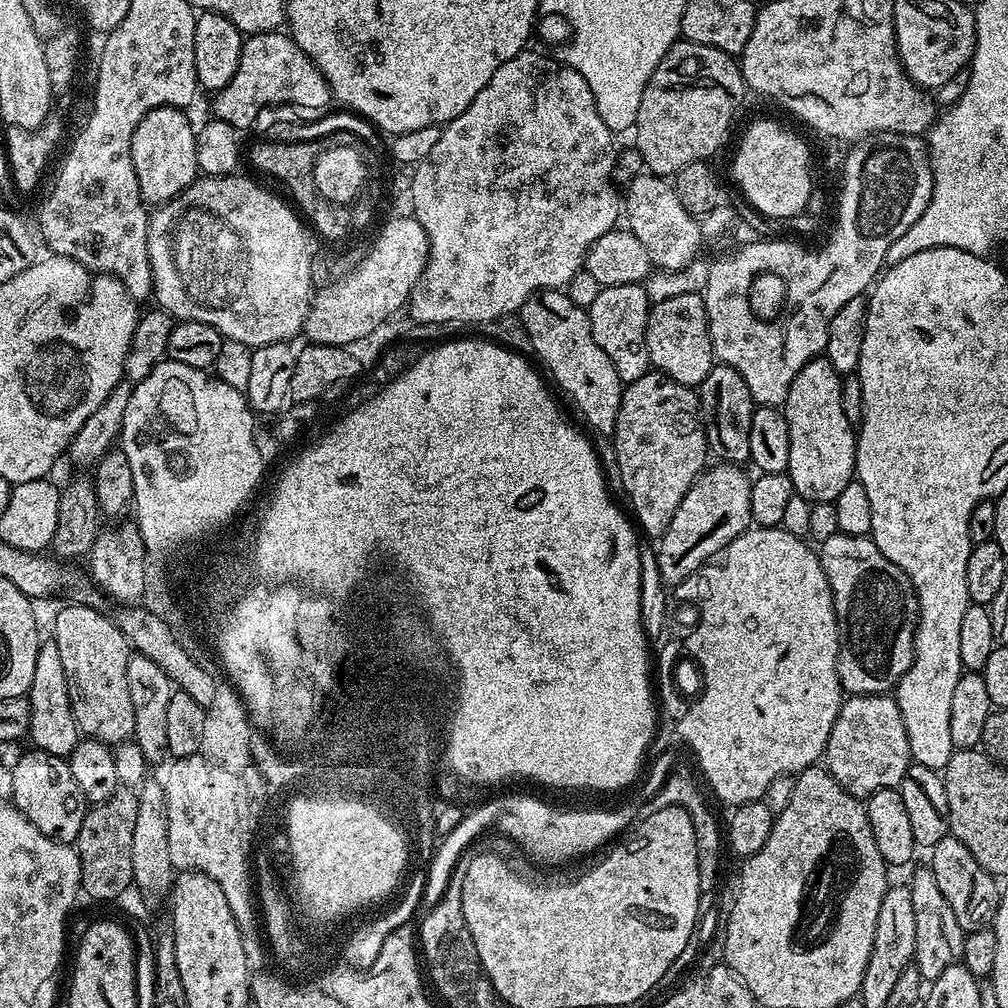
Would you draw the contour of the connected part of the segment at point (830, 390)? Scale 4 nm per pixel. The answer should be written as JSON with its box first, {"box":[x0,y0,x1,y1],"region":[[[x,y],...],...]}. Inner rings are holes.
{"box":[782,358,857,504],"region":[[[817,358],[806,362],[802,370],[798,370],[798,378],[790,382],[790,390],[786,394],[782,411],[790,430],[790,462],[787,474],[792,479],[796,495],[809,504],[831,504],[846,490],[846,486],[856,474],[856,434],[857,429],[846,418],[842,411],[841,373],[830,366],[826,358]]]}

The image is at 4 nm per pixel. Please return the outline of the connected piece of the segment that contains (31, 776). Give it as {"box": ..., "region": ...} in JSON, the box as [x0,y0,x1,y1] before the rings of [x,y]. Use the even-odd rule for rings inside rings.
{"box":[10,750,86,844],"region":[[[28,750],[17,764],[11,765],[11,770],[14,774],[14,794],[10,800],[17,810],[27,820],[34,822],[42,834],[63,844],[75,842],[78,830],[82,830],[86,801],[78,790],[78,782],[74,782],[67,759],[39,750]]]}

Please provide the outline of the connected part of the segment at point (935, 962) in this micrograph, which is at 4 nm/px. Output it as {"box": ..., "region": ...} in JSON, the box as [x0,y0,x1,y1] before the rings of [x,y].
{"box":[910,866,966,982],"region":[[[924,866],[918,869],[912,876],[910,887],[915,924],[913,963],[919,970],[921,979],[931,982],[942,974],[942,970],[960,960],[966,934],[958,925],[958,920],[949,902],[943,897],[942,890],[938,890],[938,882],[934,882],[931,867]]]}

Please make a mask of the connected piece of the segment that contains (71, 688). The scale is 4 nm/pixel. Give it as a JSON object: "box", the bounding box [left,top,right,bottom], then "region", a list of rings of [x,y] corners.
{"box":[51,602,134,746],"region":[[[68,602],[52,624],[51,639],[62,657],[72,713],[81,733],[89,740],[117,746],[134,737],[134,702],[130,702],[130,686],[126,686],[130,645],[115,619],[102,613],[89,604]]]}

